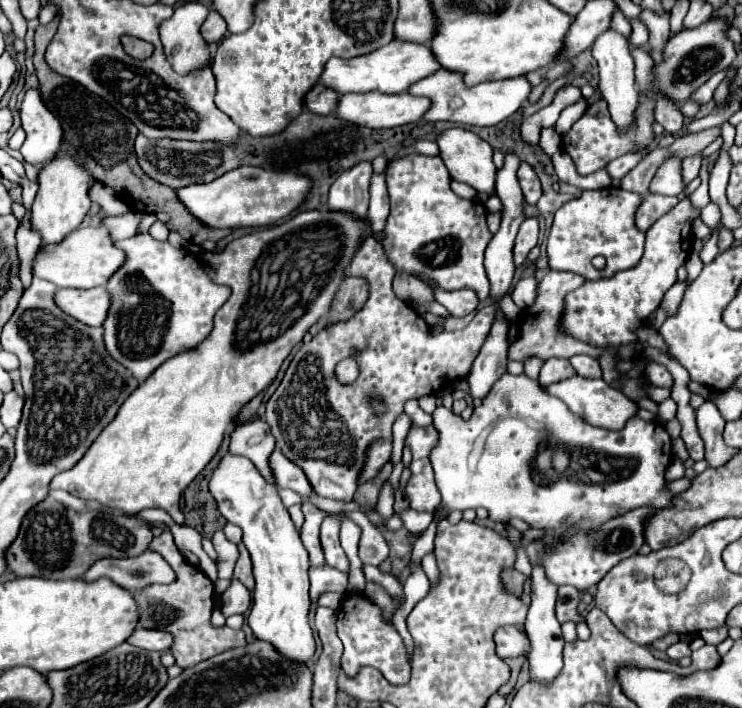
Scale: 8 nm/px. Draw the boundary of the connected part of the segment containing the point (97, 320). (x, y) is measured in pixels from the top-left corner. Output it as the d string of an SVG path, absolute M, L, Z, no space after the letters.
M104 287L56 289L54 301L64 313L90 327L100 327L110 307L110 295Z

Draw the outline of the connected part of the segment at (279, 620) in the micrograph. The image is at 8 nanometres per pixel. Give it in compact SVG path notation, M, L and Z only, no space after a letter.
M224 455L218 469L210 479L210 493L218 503L220 513L244 531L244 545L252 557L256 589L248 625L256 639L274 645L282 657L310 665L316 653L316 641L308 623L310 613L310 583L308 583L308 553L300 541L300 535L282 505L274 485L258 473L258 469L246 461L246 457Z

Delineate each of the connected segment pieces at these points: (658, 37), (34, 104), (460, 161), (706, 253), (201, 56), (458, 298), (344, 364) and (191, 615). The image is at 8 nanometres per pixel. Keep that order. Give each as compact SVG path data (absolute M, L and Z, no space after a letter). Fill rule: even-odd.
M642 11L640 19L646 23L648 31L650 31L650 47L652 47L652 59L656 63L660 63L660 55L662 49L666 47L666 41L670 39L670 25L668 25L668 17L658 17L652 11Z
M28 89L20 103L22 129L26 131L26 141L20 153L28 163L42 165L56 157L62 141L60 121L42 105L38 89Z
M446 129L436 139L440 147L440 157L454 181L462 181L470 187L474 187L478 193L494 195L494 181L496 181L496 165L492 163L492 147L480 139L476 133L466 129Z
M720 223L718 228L716 228L710 235L710 239L708 241L704 241L704 245L702 245L702 251L698 253L700 255L700 261L704 263L704 265L708 265L710 261L714 261L714 257L718 255L718 247L716 247L716 239L718 239L719 232L724 228L723 224Z
M198 1L182 3L174 9L174 15L160 25L160 39L164 51L176 73L186 75L206 63L210 63L206 41L200 35L200 25L208 17L210 9Z
M458 289L458 291L434 291L434 297L438 303L442 303L450 315L454 317L464 317L472 313L478 307L478 297L472 289Z
M344 359L336 367L336 375L338 375L340 381L350 383L350 381L354 381L358 377L358 367L356 367L356 363L352 359Z
M164 531L166 535L154 537L150 543L150 551L160 553L166 563L174 569L176 581L170 585L148 585L138 591L134 591L134 601L138 601L138 625L144 629L162 629L174 637L174 645L170 647L170 653L178 661L178 667L186 669L202 659L210 659L226 649L244 647L246 639L242 631L230 631L226 627L214 627L211 623L211 615L214 608L214 584L198 567L186 563L180 555L180 551L174 545L172 533Z

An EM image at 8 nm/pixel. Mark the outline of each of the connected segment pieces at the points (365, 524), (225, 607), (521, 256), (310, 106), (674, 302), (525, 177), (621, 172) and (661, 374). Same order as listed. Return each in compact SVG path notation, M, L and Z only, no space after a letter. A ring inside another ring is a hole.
M361 511L334 513L333 516L339 521L343 516L350 518L358 527L362 527L362 535L359 541L359 557L363 564L380 565L388 557L388 545L382 537L382 533L368 521L368 517Z
M232 579L230 587L220 595L220 599L222 599L220 609L224 617L230 617L234 613L244 615L250 609L250 591L236 579Z
M526 219L518 231L518 237L516 237L516 245L514 245L514 265L516 267L522 267L526 257L528 257L528 251L536 245L538 241L538 219Z
M316 83L306 95L304 95L304 109L316 115L330 115L336 109L338 93L324 87L322 83Z
M680 281L680 283L676 283L676 285L672 285L668 289L668 293L662 299L662 303L666 305L668 315L674 315L678 311L678 305L680 305L680 301L684 297L684 291L686 291L686 281Z
M524 161L520 163L520 169L518 169L518 181L520 181L520 187L524 191L526 203L536 203L540 197L540 179L534 173L534 169Z
M634 153L622 155L622 157L614 159L614 161L610 161L610 163L606 165L606 171L610 173L610 177L620 179L620 177L624 177L632 167L636 167L640 159L642 159L642 157L638 157L638 155L634 155Z
M648 363L648 367L646 367L646 377L650 379L650 383L652 385L656 385L656 387L670 387L672 385L672 375L670 375L670 371L664 367L664 365L660 365L660 363Z

